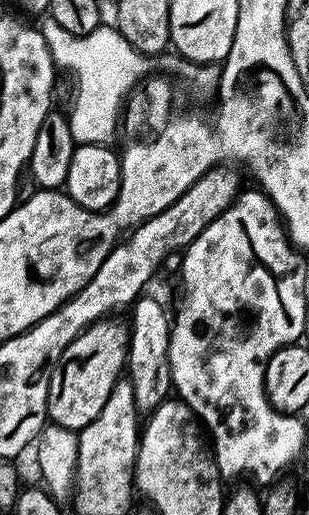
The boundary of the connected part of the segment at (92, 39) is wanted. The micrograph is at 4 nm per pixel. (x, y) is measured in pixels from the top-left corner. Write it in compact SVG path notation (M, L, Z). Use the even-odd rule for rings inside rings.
M47 16L41 29L56 67L60 71L68 70L75 77L75 99L69 109L73 140L77 144L98 146L114 143L127 95L148 77L148 55L137 52L137 48L133 48L133 44L129 44L129 40L111 24L101 24L85 36L73 36L73 32L65 32L57 20Z

